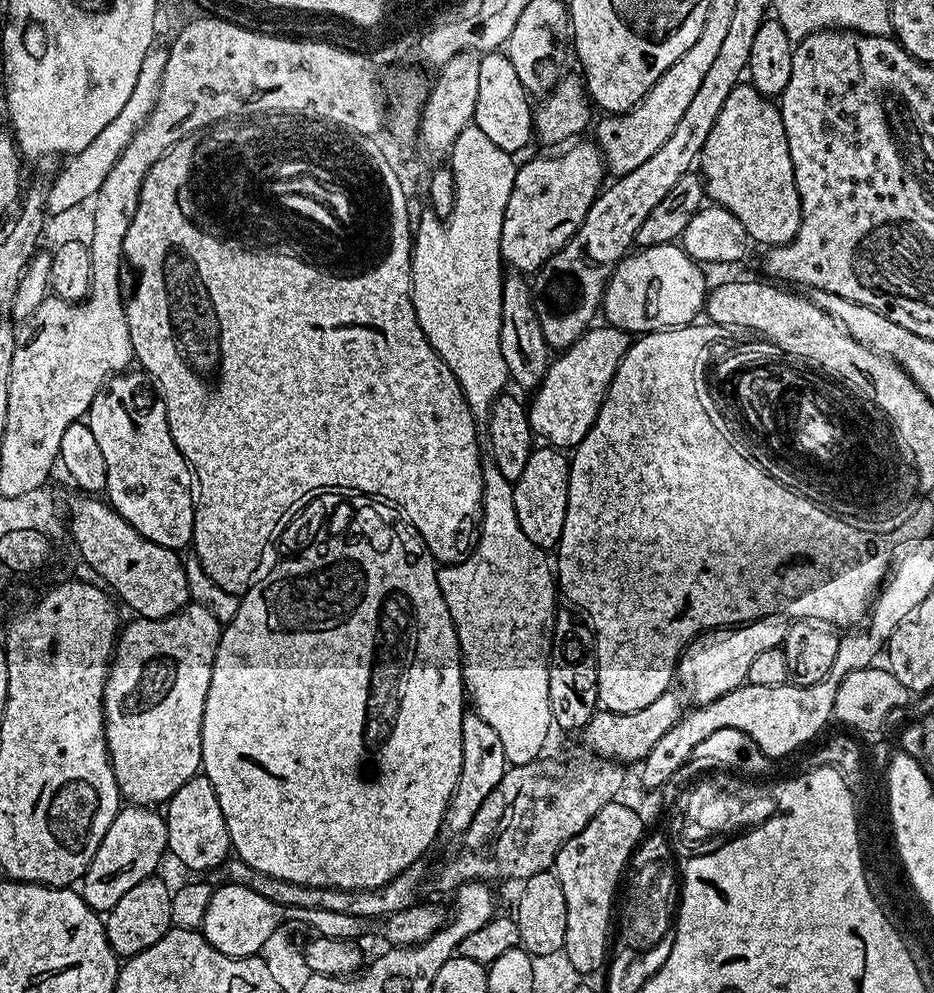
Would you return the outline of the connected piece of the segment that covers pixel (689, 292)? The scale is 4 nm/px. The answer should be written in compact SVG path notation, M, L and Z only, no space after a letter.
M679 243L659 244L649 248L640 248L624 257L612 276L604 285L604 301L602 316L614 328L621 328L629 334L643 334L646 332L662 332L665 328L682 328L693 323L696 316L705 311L706 301L710 291L710 283L704 277L705 269L684 253Z

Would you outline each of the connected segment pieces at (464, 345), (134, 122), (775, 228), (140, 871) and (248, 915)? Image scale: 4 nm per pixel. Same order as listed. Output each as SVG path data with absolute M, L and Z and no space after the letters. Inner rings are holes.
M476 123L468 124L455 138L450 153L450 171L456 187L452 212L441 217L424 214L421 225L414 233L412 245L412 305L424 337L430 346L450 366L473 416L489 415L492 404L505 391L510 377L506 370L506 358L502 358L502 261L500 239L502 218L506 214L506 202L514 190L514 178L518 167L513 153L501 150L490 142L490 137L478 130Z
M152 47L146 54L146 58L142 58L142 70L138 70L138 82L134 82L134 91L130 93L126 106L122 106L121 112L111 120L110 126L106 126L106 130L102 130L102 134L98 134L98 138L94 138L94 142L86 146L86 150L76 152L63 161L49 192L47 211L53 217L78 207L83 200L91 201L102 186L102 182L106 182L106 174L114 170L114 162L118 162L130 138L134 138L136 131L146 122L150 110L154 110L154 102L158 98L160 79L164 73L167 57L168 53L163 47Z
M741 82L734 90L730 90L730 98L726 98L726 103L722 105L718 122L714 122L714 128L710 130L710 136L706 138L704 149L700 152L698 168L701 168L699 171L702 173L707 199L730 210L730 214L734 214L738 222L746 226L749 241L756 243L757 240L763 246L775 246L790 243L794 234L798 234L800 199L780 109L769 97L753 88L751 83Z
M124 806L114 818L114 822L110 822L110 830L106 830L106 834L102 838L90 866L85 870L82 883L78 888L80 895L94 911L106 914L114 906L118 906L122 894L134 890L134 886L138 886L138 882L157 875L156 867L159 866L160 859L168 852L168 822L161 813L159 816L156 812L159 811L148 806Z
M224 882L212 892L200 933L219 953L227 957L248 957L257 955L267 938L279 929L282 910L244 884Z

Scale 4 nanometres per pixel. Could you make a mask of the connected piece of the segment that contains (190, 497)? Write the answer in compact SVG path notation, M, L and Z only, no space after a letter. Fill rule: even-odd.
M132 371L111 377L108 383L98 390L86 413L87 426L94 434L94 439L106 460L106 500L139 536L144 536L163 548L184 550L192 542L196 513L192 470L170 434L164 399L156 391L147 372Z

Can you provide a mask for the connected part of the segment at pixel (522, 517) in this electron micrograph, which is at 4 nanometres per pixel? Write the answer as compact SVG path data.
M551 446L533 447L529 454L529 461L522 472L522 476L512 485L514 498L514 514L518 514L518 526L522 526L522 534L534 542L534 546L545 550L555 549L562 538L562 526L566 522L566 502L568 501L568 465L569 457L561 449Z

